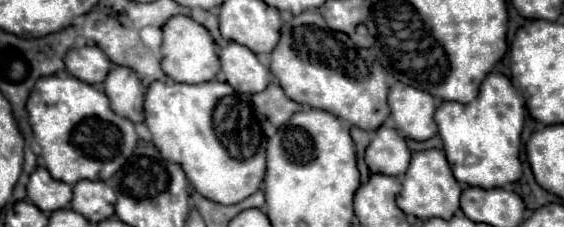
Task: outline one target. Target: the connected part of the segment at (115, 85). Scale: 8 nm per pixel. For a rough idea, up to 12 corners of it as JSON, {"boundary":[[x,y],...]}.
{"boundary":[[114,66],[104,80],[110,108],[144,120],[144,86],[136,72]]}

